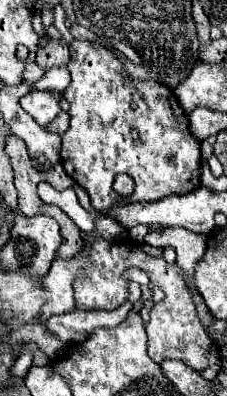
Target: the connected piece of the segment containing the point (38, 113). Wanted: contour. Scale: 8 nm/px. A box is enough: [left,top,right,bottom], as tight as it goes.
[19,90,59,126]

